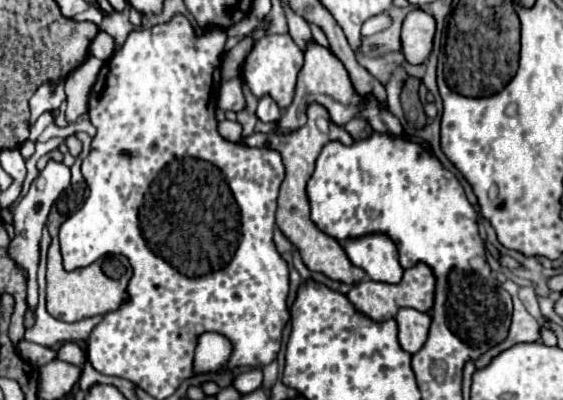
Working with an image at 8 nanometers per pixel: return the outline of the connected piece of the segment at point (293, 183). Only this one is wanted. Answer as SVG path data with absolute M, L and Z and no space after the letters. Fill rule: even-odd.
M313 102L307 108L307 124L305 126L301 126L293 132L287 132L287 134L285 132L253 134L249 138L243 138L241 142L247 144L247 146L261 146L261 148L269 146L271 150L277 150L281 154L287 174L285 174L285 180L283 180L283 186L281 186L281 192L279 192L277 226L293 242L293 246L301 252L301 258L307 264L307 268L315 270L315 272L323 272L331 280L339 280L339 282L345 282L345 284L357 284L361 278L365 278L365 272L361 268L353 266L351 260L347 258L343 246L335 238L331 238L329 234L321 232L315 226L315 222L309 218L309 198L307 198L305 186L307 186L307 180L311 178L311 174L315 170L315 160L317 160L321 148L329 142L330 138L343 142L346 146L354 143L353 138L347 134L345 128L340 126L337 128L337 124L331 123L326 108L321 104L317 104L317 102ZM321 122L324 122L323 127L321 127Z

